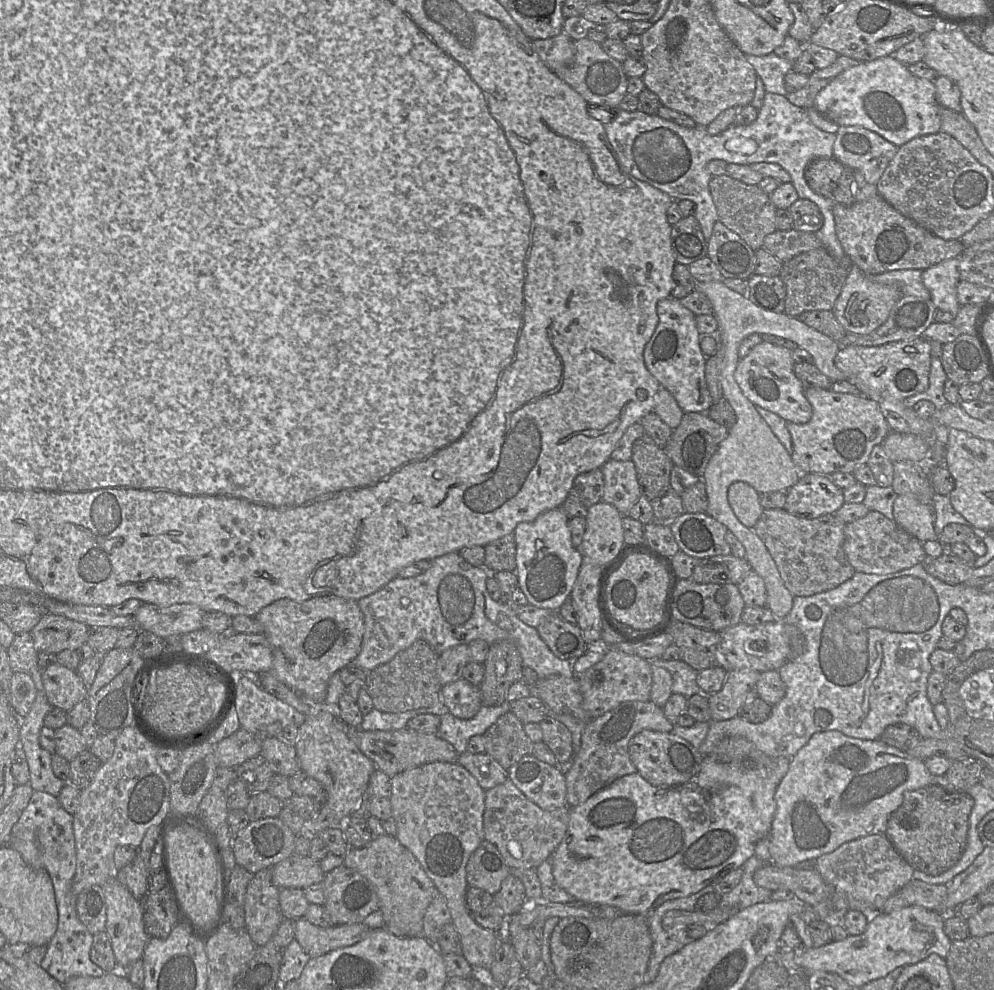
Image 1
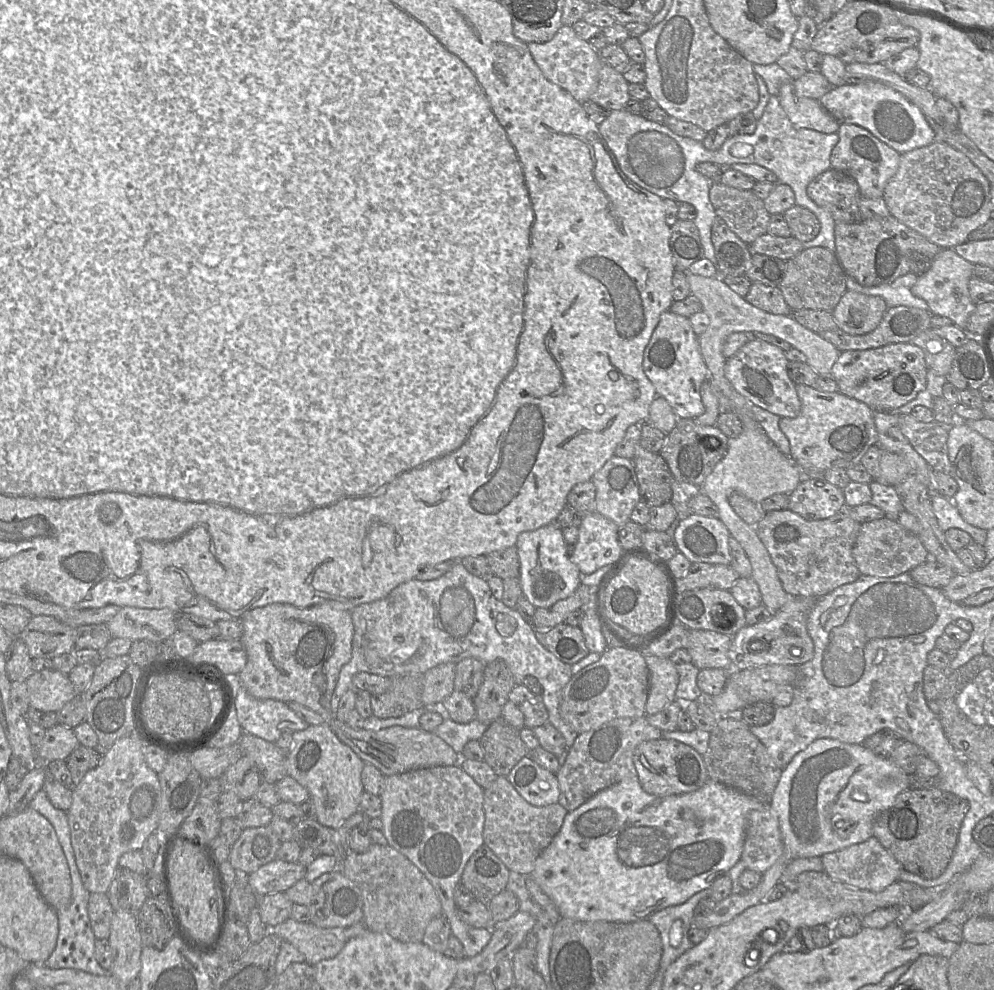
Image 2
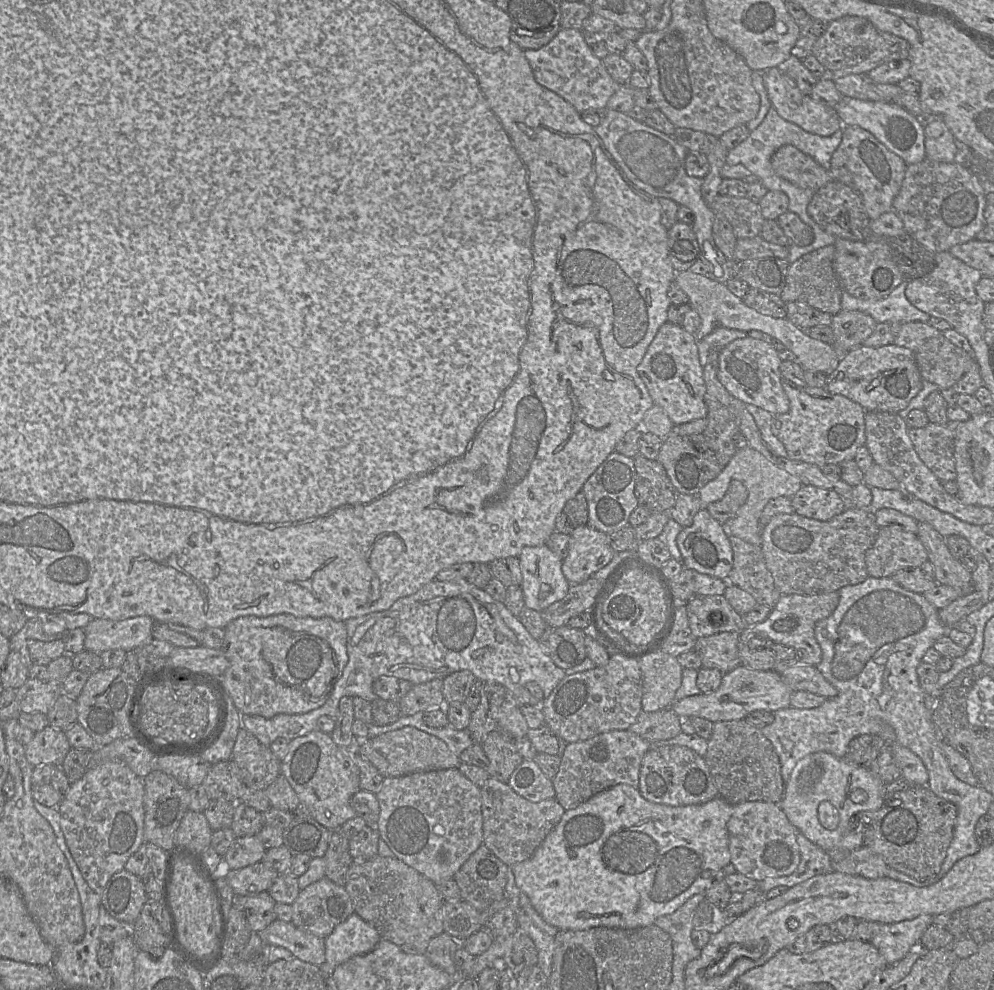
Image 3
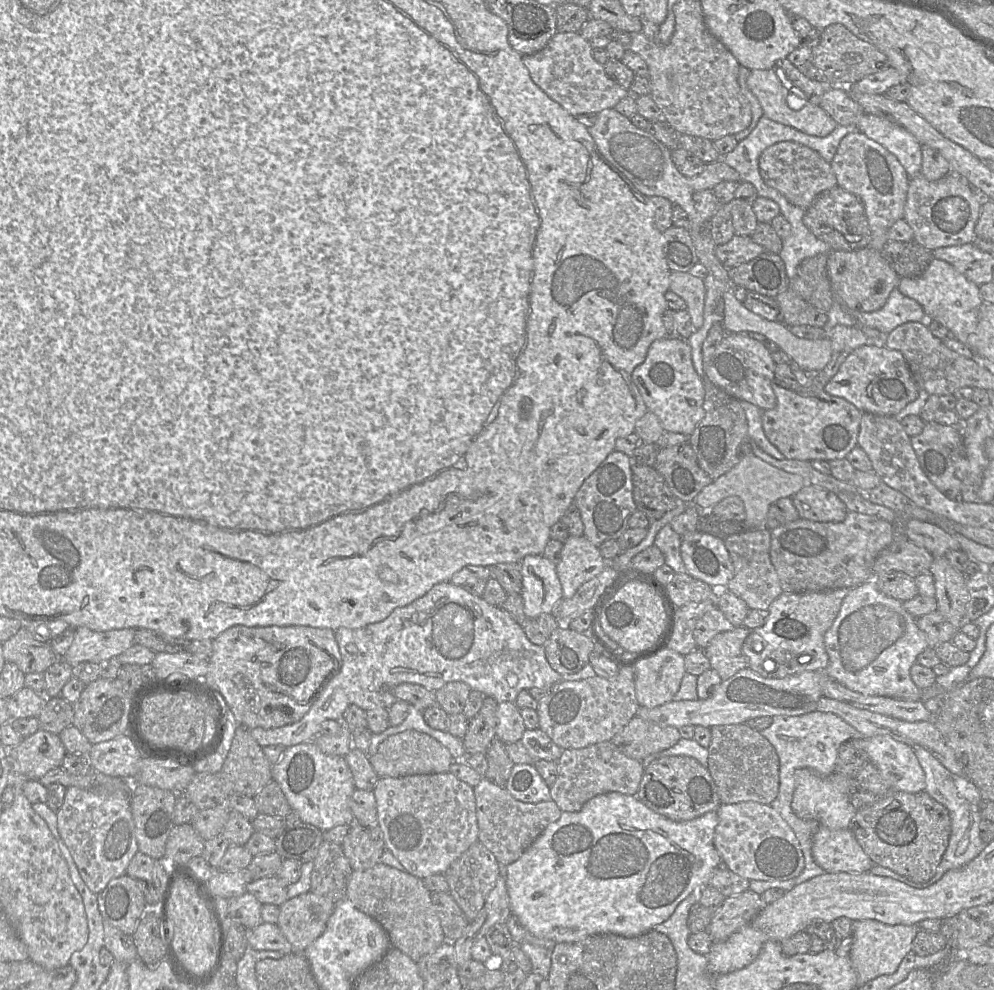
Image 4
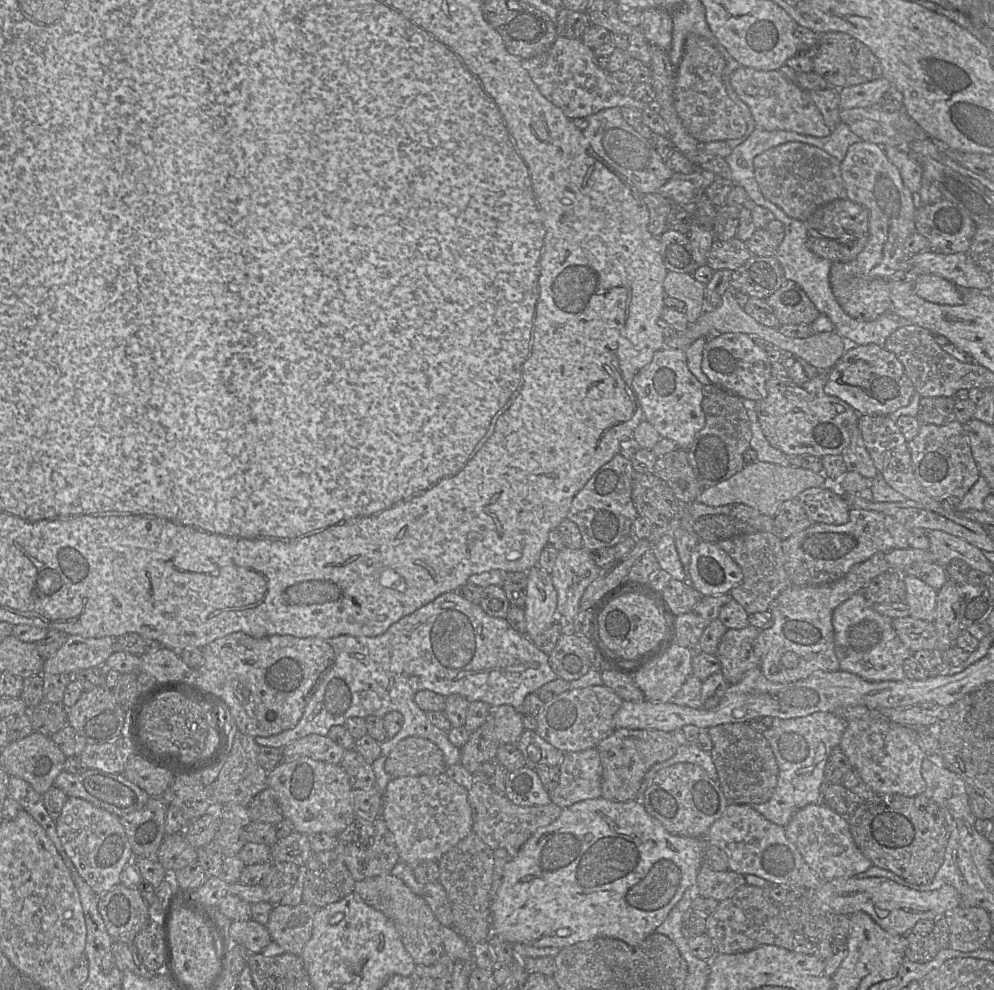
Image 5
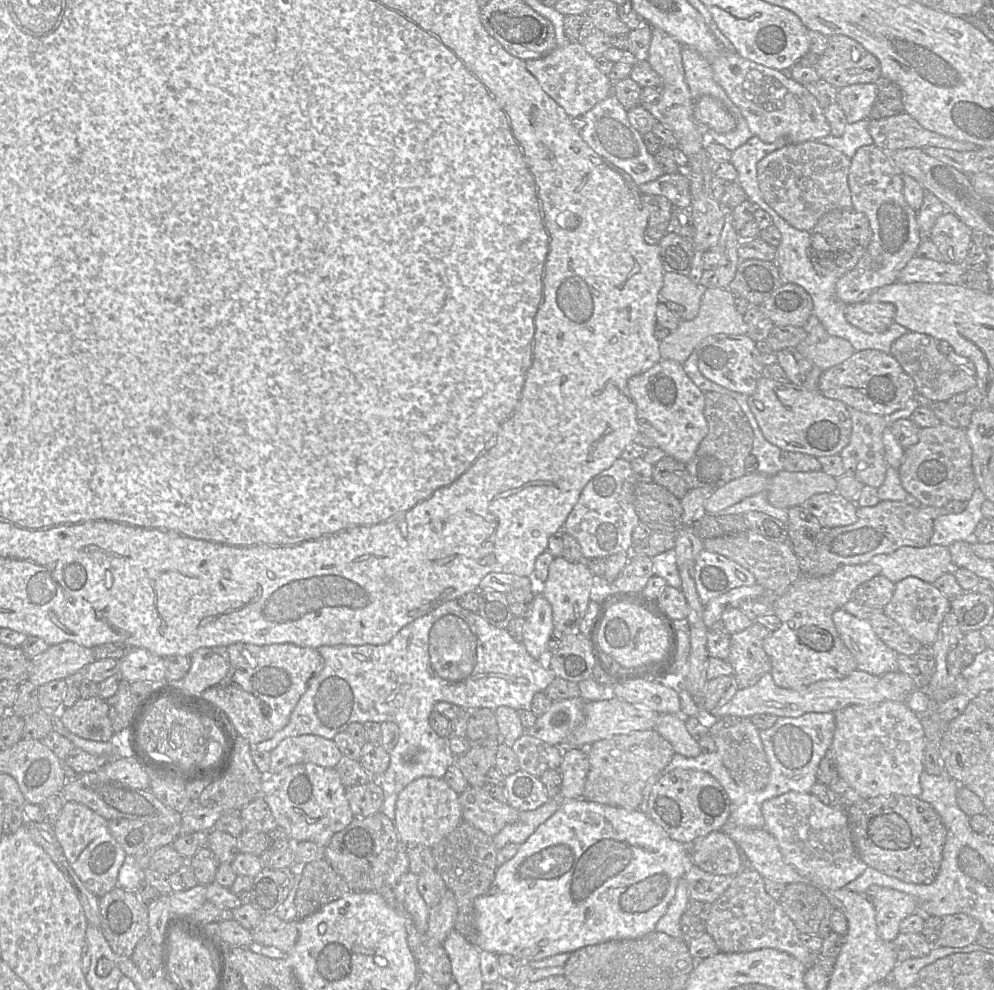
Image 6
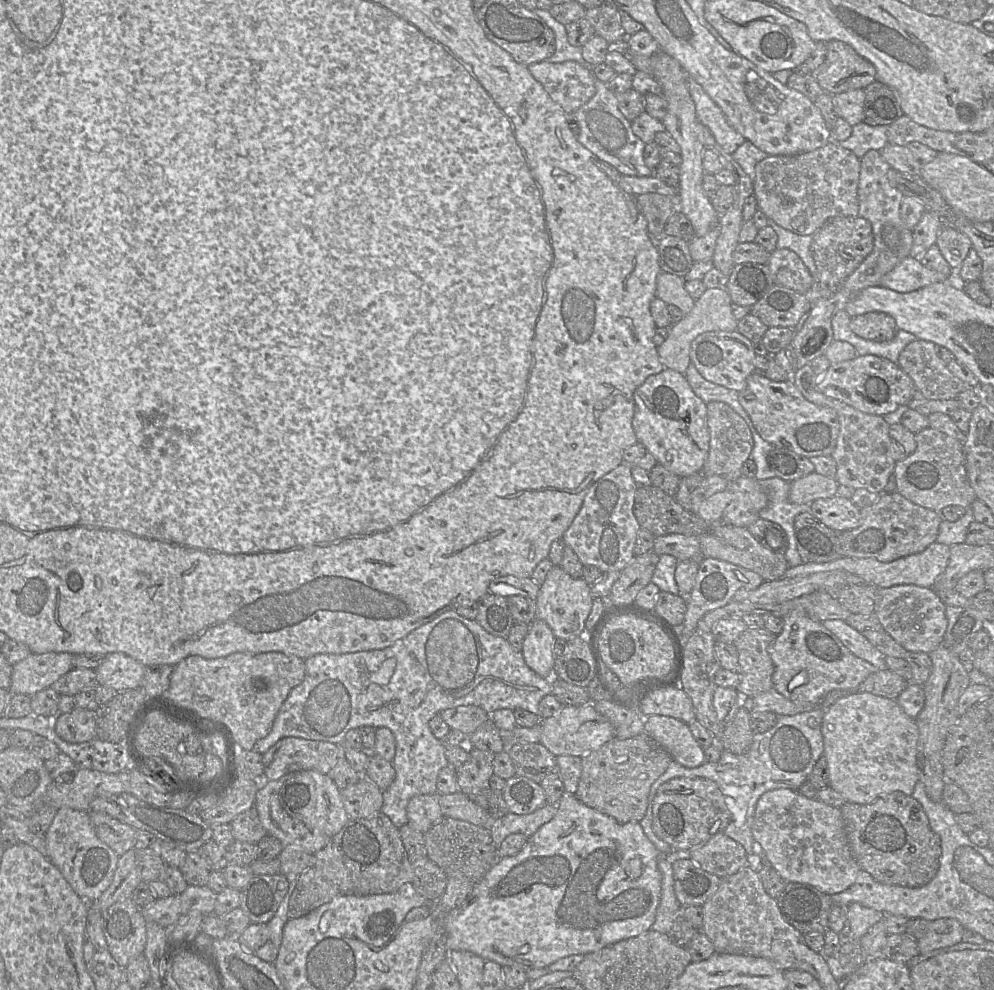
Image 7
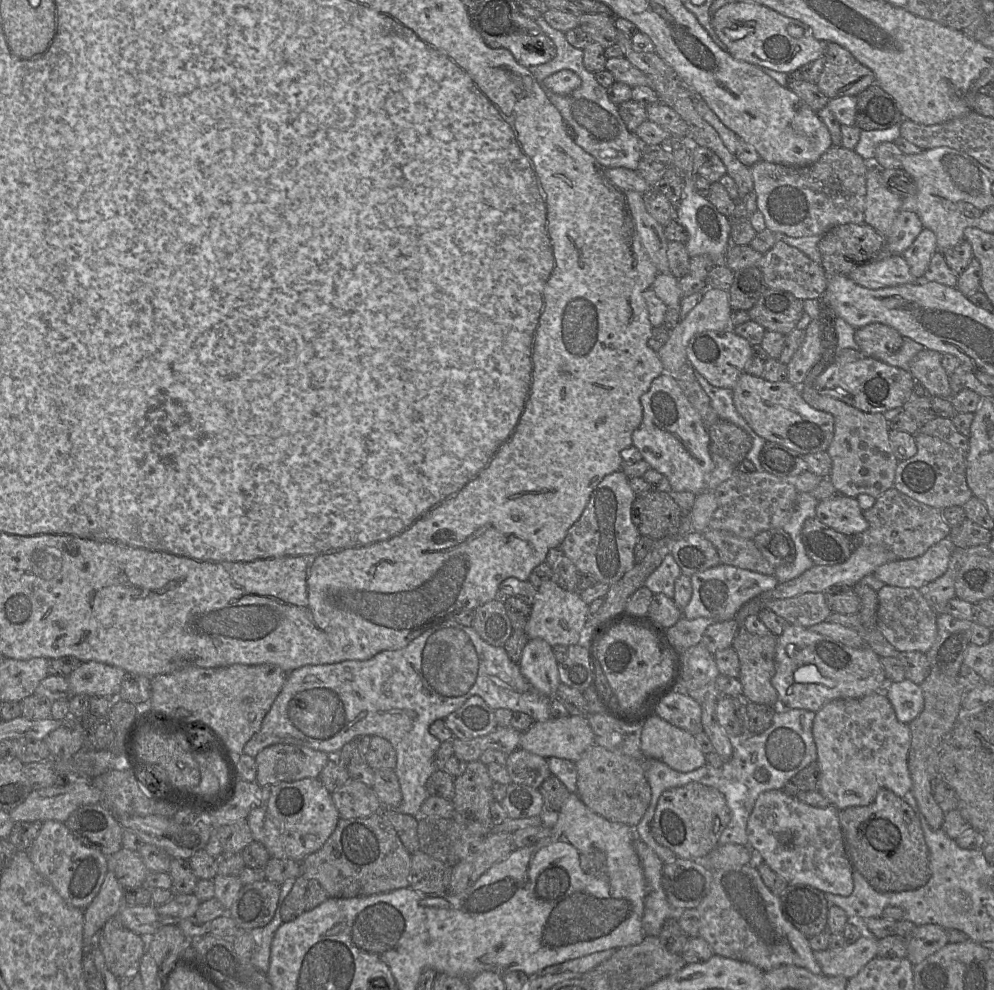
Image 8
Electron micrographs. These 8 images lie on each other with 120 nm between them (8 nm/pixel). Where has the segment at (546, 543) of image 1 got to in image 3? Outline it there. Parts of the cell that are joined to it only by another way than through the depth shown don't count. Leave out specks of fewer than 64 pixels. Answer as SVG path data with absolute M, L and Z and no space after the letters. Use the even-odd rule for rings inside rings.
M547 545L523 547L518 559L522 573L521 588L525 606L542 612L566 596L570 584L562 572L562 560Z

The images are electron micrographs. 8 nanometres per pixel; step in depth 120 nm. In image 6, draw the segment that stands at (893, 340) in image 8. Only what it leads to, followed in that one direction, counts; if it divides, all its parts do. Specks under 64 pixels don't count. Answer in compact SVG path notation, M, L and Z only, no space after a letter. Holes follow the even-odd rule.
M870 302L849 304L845 316L849 323L867 333L886 331L895 320L896 307L890 302Z

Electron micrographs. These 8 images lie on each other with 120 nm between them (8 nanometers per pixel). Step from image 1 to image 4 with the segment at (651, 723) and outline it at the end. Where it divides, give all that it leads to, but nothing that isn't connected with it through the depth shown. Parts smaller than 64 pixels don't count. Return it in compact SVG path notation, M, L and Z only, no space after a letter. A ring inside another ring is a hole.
M611 741L599 742L581 749L565 749L557 763L558 774L550 787L550 796L562 812L579 811L591 798L608 792L636 795L644 772L641 761L627 757Z

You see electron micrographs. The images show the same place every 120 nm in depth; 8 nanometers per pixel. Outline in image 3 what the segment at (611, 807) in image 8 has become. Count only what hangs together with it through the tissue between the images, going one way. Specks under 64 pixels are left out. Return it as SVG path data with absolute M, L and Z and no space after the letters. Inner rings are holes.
M672 708L656 712L644 712L642 710L628 730L650 743L667 740L682 732L679 717Z

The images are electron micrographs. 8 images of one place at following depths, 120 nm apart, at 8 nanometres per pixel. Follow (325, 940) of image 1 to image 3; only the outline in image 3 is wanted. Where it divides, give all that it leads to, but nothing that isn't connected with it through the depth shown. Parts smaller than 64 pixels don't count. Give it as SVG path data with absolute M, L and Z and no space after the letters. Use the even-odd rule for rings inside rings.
M277 919L261 936L265 944L283 947L297 959L318 967L325 962L325 938L301 930L292 922Z

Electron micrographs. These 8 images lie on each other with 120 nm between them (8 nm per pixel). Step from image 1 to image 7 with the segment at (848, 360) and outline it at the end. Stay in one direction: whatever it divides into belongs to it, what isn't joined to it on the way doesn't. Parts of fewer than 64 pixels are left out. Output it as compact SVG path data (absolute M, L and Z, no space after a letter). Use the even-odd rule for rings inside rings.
M857 355L854 359L831 364L819 379L817 389L826 396L840 400L855 409L884 416L913 399L914 382L892 361L876 355Z

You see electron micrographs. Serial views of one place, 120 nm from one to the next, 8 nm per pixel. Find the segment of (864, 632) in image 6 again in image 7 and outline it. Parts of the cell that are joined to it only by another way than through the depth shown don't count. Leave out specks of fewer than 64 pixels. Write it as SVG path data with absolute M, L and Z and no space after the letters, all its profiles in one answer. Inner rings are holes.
M840 619L826 620L823 626L832 632L856 657L867 661L877 669L884 669L886 656L866 637Z

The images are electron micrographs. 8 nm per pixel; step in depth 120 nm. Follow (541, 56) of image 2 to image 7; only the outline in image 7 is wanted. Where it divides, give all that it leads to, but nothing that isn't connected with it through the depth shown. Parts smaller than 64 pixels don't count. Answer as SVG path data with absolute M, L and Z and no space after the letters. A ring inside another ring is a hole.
M544 60L527 67L549 97L568 115L573 114L595 94L592 70L576 61L551 63Z

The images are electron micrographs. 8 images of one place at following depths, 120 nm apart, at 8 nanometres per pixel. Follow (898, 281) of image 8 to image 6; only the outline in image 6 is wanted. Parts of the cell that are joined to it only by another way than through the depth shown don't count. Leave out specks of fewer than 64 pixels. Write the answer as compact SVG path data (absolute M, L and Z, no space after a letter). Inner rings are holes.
M914 256L901 270L897 281L901 283L925 282L958 284L963 283L964 264L946 263Z

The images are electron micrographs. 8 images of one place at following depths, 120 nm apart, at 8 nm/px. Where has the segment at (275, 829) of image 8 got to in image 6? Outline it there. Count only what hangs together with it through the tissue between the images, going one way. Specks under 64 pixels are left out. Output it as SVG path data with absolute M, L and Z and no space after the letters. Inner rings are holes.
M311 763L289 766L278 773L263 774L261 794L277 823L293 843L314 842L326 847L332 837L346 828L354 815L346 798L346 788L336 769Z

